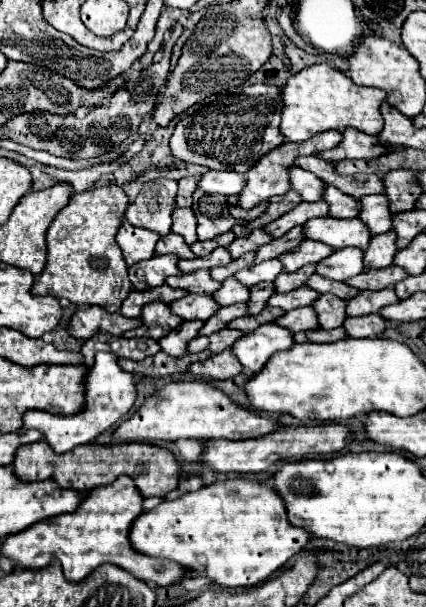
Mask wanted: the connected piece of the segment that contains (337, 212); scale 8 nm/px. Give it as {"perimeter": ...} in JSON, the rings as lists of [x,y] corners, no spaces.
{"perimeter":[[[326,186],[322,192],[322,200],[330,208],[330,218],[354,218],[358,214],[358,200],[342,194],[334,186]]]}

